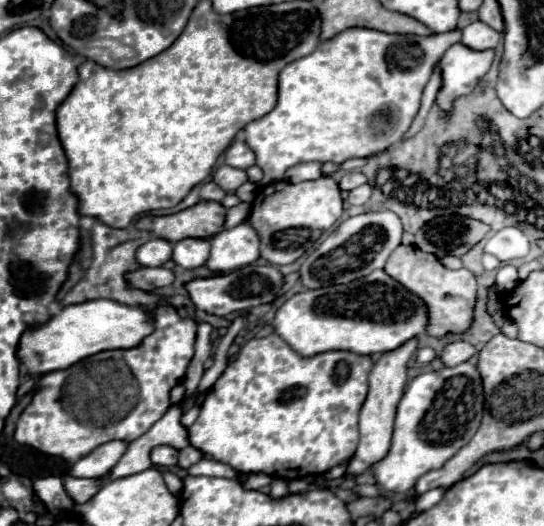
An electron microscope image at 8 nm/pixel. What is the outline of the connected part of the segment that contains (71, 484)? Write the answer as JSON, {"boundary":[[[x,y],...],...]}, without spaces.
{"boundary":[[[70,475],[65,476],[64,487],[68,496],[75,501],[75,504],[83,504],[101,489],[101,485],[107,481],[107,477],[101,479],[77,479]]]}

